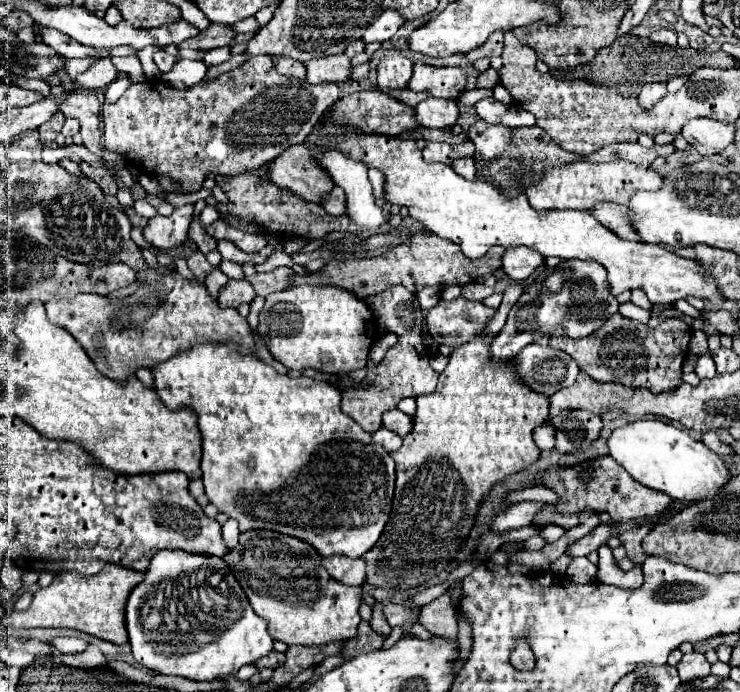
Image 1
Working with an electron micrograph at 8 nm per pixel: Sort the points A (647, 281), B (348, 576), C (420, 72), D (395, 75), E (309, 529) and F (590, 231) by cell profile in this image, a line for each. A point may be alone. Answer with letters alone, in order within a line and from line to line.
A F
B
C
D
E

